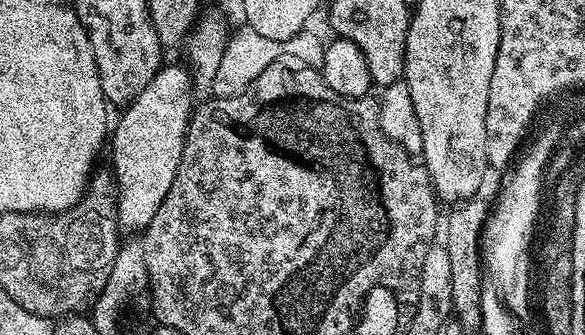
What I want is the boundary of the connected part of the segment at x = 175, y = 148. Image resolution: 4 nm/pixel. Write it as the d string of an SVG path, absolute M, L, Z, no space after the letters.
M164 64L153 75L149 87L141 91L130 105L122 110L119 122L114 122L109 137L111 165L115 186L119 188L117 215L120 230L135 235L147 228L157 215L157 207L165 203L177 167L181 167L181 151L187 138L187 124L191 122L193 104L193 73L190 68Z

